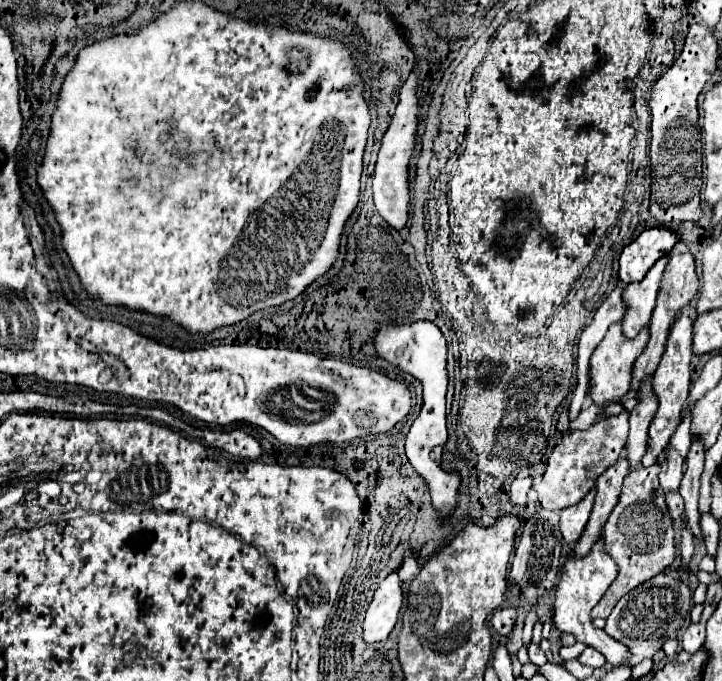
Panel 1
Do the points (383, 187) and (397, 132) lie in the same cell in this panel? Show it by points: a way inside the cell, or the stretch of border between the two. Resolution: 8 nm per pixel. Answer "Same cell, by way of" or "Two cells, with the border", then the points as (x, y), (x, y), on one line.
Same cell, by way of (397, 159)

